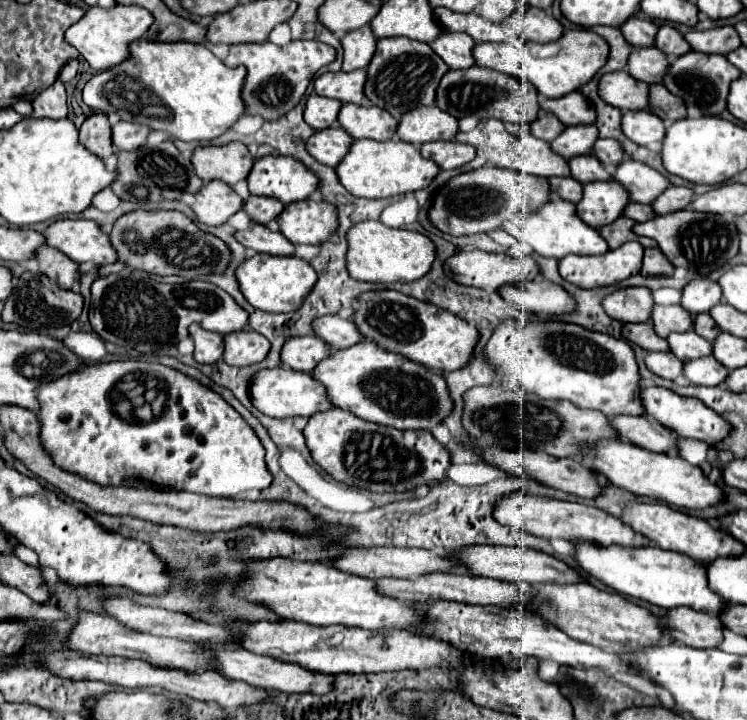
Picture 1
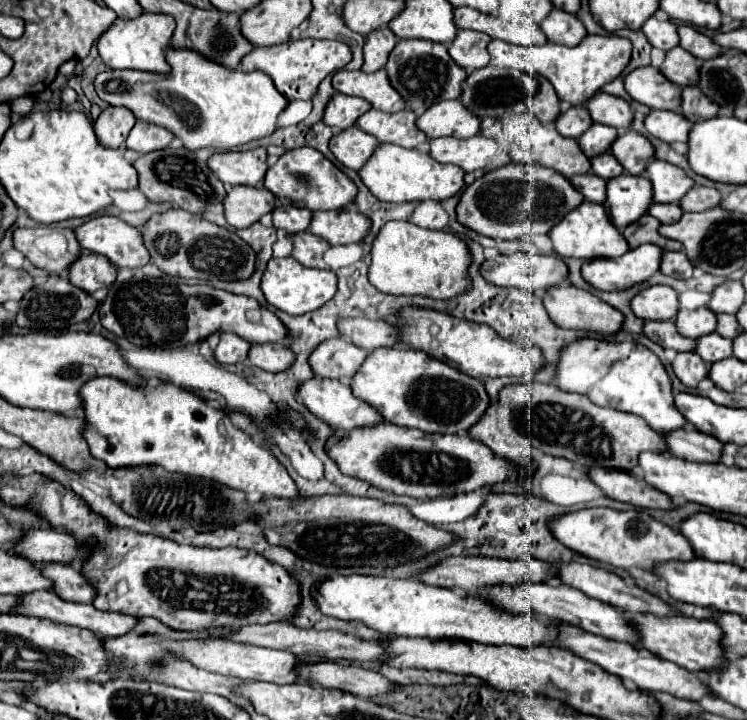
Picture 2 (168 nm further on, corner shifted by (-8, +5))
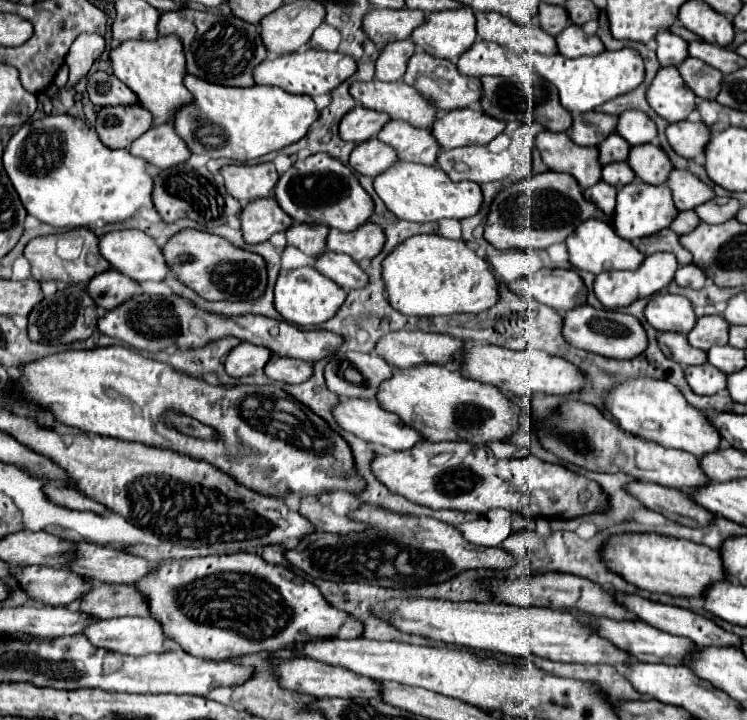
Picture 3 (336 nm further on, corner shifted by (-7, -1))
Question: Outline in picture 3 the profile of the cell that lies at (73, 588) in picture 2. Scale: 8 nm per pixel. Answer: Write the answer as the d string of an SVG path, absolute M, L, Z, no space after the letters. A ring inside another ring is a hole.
M90 582L90 592L82 596L80 610L98 618L150 616L146 600L132 584Z

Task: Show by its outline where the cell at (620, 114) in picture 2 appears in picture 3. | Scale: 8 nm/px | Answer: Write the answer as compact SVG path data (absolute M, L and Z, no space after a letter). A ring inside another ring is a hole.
M624 110L618 114L616 134L620 134L628 144L644 144L656 138L656 124L640 110Z

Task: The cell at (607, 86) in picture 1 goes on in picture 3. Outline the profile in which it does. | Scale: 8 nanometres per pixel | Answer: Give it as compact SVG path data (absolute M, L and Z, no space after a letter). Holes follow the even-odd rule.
M676 66L658 70L656 78L646 90L646 102L658 116L666 118L668 122L686 120L688 114L696 108L696 96L692 90L688 90L688 86L684 86Z

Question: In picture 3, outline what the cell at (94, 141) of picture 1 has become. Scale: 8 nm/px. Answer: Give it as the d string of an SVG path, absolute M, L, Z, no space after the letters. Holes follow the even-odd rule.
M108 106L98 112L96 132L112 148L128 148L152 126L152 114L140 106Z

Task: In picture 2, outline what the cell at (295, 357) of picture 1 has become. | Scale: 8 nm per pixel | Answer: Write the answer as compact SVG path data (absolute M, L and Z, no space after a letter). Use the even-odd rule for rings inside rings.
M333 338L313 350L313 354L309 356L309 364L319 378L349 382L355 376L357 368L365 362L367 354L369 352L353 346L347 340Z

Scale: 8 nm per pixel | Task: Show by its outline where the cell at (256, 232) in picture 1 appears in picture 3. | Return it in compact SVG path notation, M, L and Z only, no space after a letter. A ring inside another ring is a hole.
M324 252L314 260L314 268L328 276L330 280L334 280L336 284L340 284L344 290L354 290L366 284L368 276L364 274L364 270L346 254L338 254L338 252Z

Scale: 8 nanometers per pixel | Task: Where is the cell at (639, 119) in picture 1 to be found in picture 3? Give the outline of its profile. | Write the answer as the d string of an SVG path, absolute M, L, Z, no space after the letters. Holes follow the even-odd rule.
M672 122L666 128L666 138L672 146L672 150L684 158L698 158L704 150L704 142L708 142L710 132L704 126L704 122Z

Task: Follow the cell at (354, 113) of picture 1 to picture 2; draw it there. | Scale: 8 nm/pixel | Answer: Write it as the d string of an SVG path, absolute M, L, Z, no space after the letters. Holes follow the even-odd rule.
M369 110L357 124L361 130L373 134L381 144L397 144L403 148L417 148L427 136L415 124L417 116L411 110L387 114L381 110Z

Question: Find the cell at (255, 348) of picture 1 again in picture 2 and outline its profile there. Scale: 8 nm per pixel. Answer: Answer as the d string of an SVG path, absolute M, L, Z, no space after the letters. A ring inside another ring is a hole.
M253 344L249 350L249 362L267 372L283 372L293 366L295 354L285 344Z

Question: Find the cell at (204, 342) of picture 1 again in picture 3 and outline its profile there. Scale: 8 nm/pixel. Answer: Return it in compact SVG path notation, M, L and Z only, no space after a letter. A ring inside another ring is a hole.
M242 342L228 352L224 360L224 368L230 376L240 378L240 376L254 374L256 370L262 370L270 358L272 358L272 352L268 348L256 346L250 342Z

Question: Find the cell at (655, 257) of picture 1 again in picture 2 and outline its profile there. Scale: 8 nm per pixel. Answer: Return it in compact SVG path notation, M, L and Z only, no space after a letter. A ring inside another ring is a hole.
M665 252L663 254L663 264L661 272L665 276L675 276L675 278L691 278L693 274L693 264L685 256L685 252Z

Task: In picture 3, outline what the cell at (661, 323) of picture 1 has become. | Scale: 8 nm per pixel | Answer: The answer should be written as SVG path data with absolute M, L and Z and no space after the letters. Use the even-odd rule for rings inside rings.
M702 316L686 338L700 350L708 350L714 344L728 344L728 322L722 316Z

